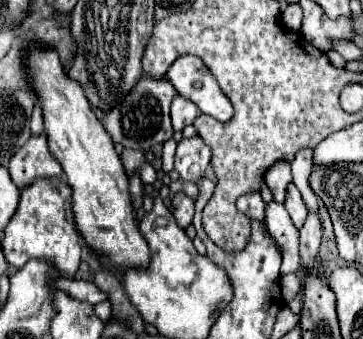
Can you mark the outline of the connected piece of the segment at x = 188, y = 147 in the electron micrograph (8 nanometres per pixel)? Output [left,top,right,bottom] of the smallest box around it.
[175,136,211,184]

